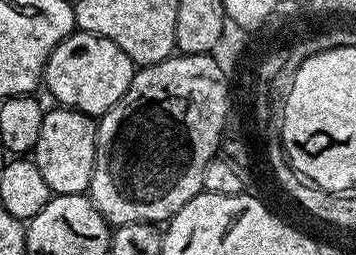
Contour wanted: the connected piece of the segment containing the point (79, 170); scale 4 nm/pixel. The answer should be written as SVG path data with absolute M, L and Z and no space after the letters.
M53 106L45 110L42 117L42 130L38 133L38 141L34 152L34 161L46 180L46 185L50 185L53 195L82 195L92 186L92 170L96 160L96 129L97 120L91 115L83 115L81 111L72 111L69 107Z

